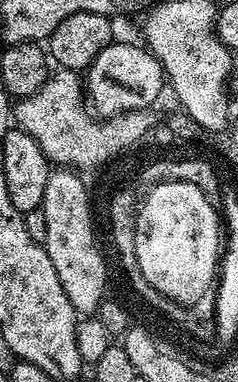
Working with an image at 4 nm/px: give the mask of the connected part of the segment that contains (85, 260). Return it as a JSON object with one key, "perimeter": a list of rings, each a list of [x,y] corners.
{"perimeter":[[[56,169],[49,174],[42,210],[46,217],[43,245],[54,264],[54,273],[58,273],[58,281],[62,281],[62,289],[66,289],[66,297],[70,297],[70,305],[74,305],[77,316],[95,316],[100,303],[106,298],[107,288],[103,280],[107,277],[104,276],[99,255],[92,247],[84,191],[80,183],[72,178],[72,169]]]}

